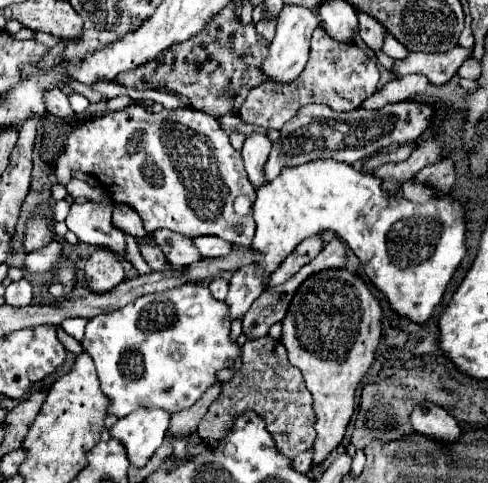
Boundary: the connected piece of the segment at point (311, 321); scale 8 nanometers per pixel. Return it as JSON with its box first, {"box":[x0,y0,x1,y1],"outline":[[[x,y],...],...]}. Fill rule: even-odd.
{"box":[282,270,382,466],"outline":[[[326,270],[308,278],[288,308],[282,322],[282,338],[288,360],[296,366],[312,392],[314,400],[314,430],[316,442],[312,446],[312,466],[322,464],[328,454],[342,442],[346,426],[354,412],[354,392],[368,372],[376,346],[382,338],[382,308],[368,286],[352,272]]]}

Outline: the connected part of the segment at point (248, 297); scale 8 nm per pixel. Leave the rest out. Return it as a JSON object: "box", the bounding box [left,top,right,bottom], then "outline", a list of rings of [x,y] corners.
{"box":[224,266,262,320],"outline":[[[242,266],[238,272],[234,272],[228,296],[224,298],[230,308],[228,320],[240,320],[248,312],[250,304],[262,294],[262,290],[260,270],[256,270],[256,266]]]}

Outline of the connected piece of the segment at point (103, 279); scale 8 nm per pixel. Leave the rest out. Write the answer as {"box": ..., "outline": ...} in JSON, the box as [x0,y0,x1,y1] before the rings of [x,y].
{"box":[86,248,124,294],"outline":[[[98,248],[86,262],[86,284],[92,292],[104,294],[124,282],[122,262],[112,250]]]}

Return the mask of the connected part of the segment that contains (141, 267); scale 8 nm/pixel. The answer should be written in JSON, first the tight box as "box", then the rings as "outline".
{"box":[124,232,152,276],"outline":[[[124,232],[124,236],[126,236],[124,260],[126,260],[126,262],[130,262],[130,264],[138,270],[138,274],[140,274],[140,276],[150,274],[152,270],[150,270],[150,266],[144,262],[144,258],[142,258],[142,254],[140,254],[140,248],[138,248],[138,244],[136,244],[136,238],[134,238],[134,236],[130,236],[128,232]]]}

